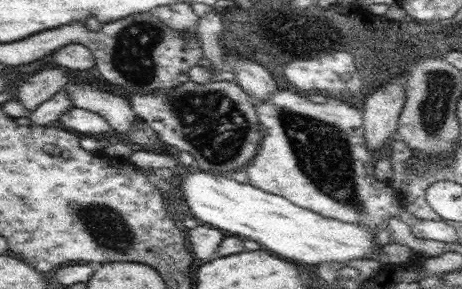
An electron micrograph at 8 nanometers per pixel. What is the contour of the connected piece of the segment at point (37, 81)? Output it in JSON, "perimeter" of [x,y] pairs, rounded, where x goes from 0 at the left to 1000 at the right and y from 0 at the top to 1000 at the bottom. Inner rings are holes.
{"perimeter":[[[113,225],[104,239],[82,246],[71,266],[58,273],[58,284],[45,287],[45,294],[37,301],[37,349],[45,353],[58,384],[76,384],[89,356],[110,343],[119,322],[132,315],[145,284],[149,284],[149,273],[145,270],[143,246],[136,246],[132,232],[123,225]]]}

